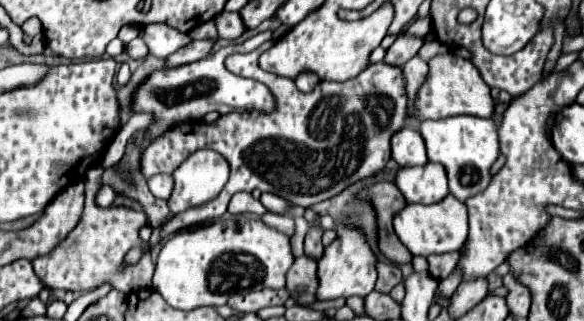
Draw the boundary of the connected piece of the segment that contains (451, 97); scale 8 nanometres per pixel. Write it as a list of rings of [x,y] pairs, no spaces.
[[[453,53],[437,55],[429,61],[427,81],[421,85],[417,101],[415,101],[415,117],[423,119],[445,119],[451,115],[477,115],[477,117],[493,117],[495,101],[489,93],[487,83],[479,75],[479,69],[469,61]]]

